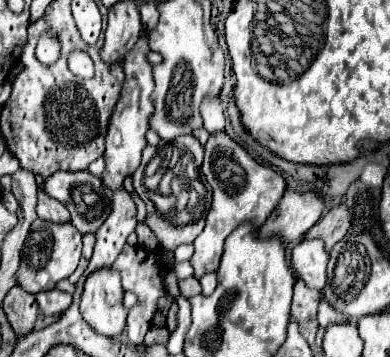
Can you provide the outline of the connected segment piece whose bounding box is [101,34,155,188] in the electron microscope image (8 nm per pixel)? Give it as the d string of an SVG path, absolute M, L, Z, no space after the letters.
M145 34L137 40L135 48L131 48L125 58L123 58L123 70L125 70L125 82L123 90L119 96L119 102L113 110L109 132L107 132L107 144L105 144L105 172L101 176L103 184L107 188L121 188L125 176L133 174L139 164L141 164L141 152L147 146L145 132L149 130L149 118L153 114L153 90L155 90L155 80L153 80L153 66L147 60L149 54L149 42Z

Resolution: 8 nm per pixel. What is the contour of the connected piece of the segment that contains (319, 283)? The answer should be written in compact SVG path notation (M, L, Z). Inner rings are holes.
M303 240L299 242L291 252L291 264L295 274L305 280L311 288L323 290L327 282L327 264L329 264L329 252L321 240Z

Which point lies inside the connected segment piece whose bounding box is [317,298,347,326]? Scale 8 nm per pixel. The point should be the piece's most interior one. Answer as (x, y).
(327, 315)

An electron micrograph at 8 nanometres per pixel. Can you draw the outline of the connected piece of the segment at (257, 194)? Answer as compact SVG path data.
M215 132L209 136L201 172L213 188L213 202L207 212L207 226L193 242L195 254L191 258L191 266L195 270L195 278L201 278L207 272L215 272L223 254L223 240L245 220L259 228L281 200L285 188L285 178L279 172L257 164L249 152L231 140L225 132Z

